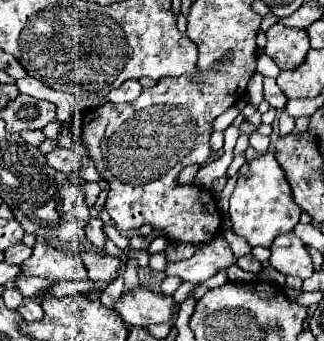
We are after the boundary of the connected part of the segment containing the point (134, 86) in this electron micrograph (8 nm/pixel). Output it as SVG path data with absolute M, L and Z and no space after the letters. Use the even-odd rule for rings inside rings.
M126 81L108 95L108 101L112 101L112 103L132 103L132 101L138 99L140 93L142 93L142 85L138 81Z

